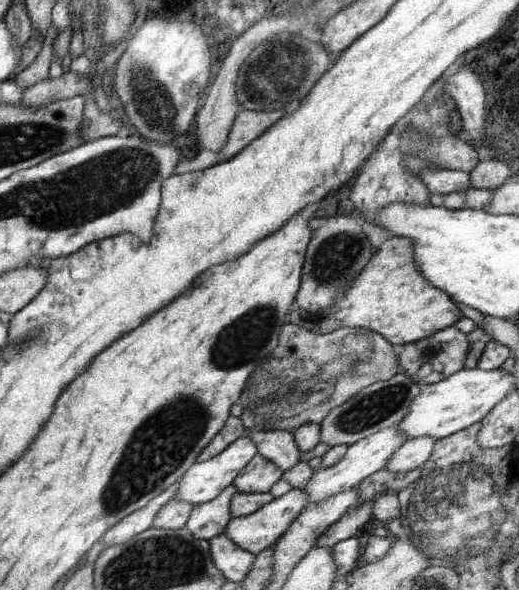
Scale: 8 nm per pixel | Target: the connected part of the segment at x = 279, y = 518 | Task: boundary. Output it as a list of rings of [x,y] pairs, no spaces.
[[[291,489],[281,497],[271,500],[269,504],[265,504],[263,508],[259,508],[258,512],[247,517],[234,517],[226,529],[226,536],[234,541],[236,546],[257,555],[259,552],[275,545],[279,538],[287,531],[287,528],[299,517],[303,512],[303,508],[307,506],[307,493],[301,489]]]

